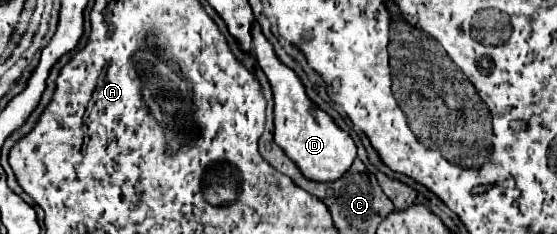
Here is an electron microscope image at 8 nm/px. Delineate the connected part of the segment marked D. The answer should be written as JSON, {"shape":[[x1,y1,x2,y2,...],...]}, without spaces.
{"shape":[[254,22,250,34,252,34,254,54,258,58,258,64,268,76,272,92,274,92,274,124,276,124,274,140,276,144,298,164,298,168,302,170,302,174,306,174,306,178,316,180,316,182,338,180,338,176,342,176,356,158,354,140,350,138,348,132,338,128,332,116,316,108,316,104,306,96,306,90,298,74,276,56,272,44,262,34,262,28,258,22]]}

